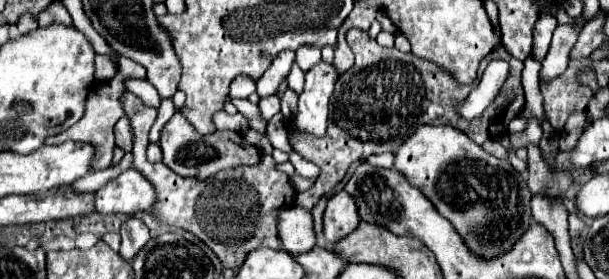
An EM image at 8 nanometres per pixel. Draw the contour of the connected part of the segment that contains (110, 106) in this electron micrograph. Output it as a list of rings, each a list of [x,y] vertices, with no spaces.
[[[119,57],[119,73],[107,81],[107,83],[101,83],[101,85],[95,85],[89,95],[87,95],[87,103],[85,103],[85,113],[83,117],[65,133],[61,135],[55,135],[55,137],[47,137],[45,143],[47,145],[59,145],[59,143],[65,143],[65,141],[79,141],[79,143],[89,143],[93,149],[95,149],[95,161],[93,161],[93,171],[103,171],[111,165],[111,159],[113,159],[113,125],[125,115],[121,113],[121,91],[125,91],[125,85],[123,81],[129,79],[129,77],[137,77],[137,79],[145,79],[147,71],[143,65],[131,61],[129,57]]]

